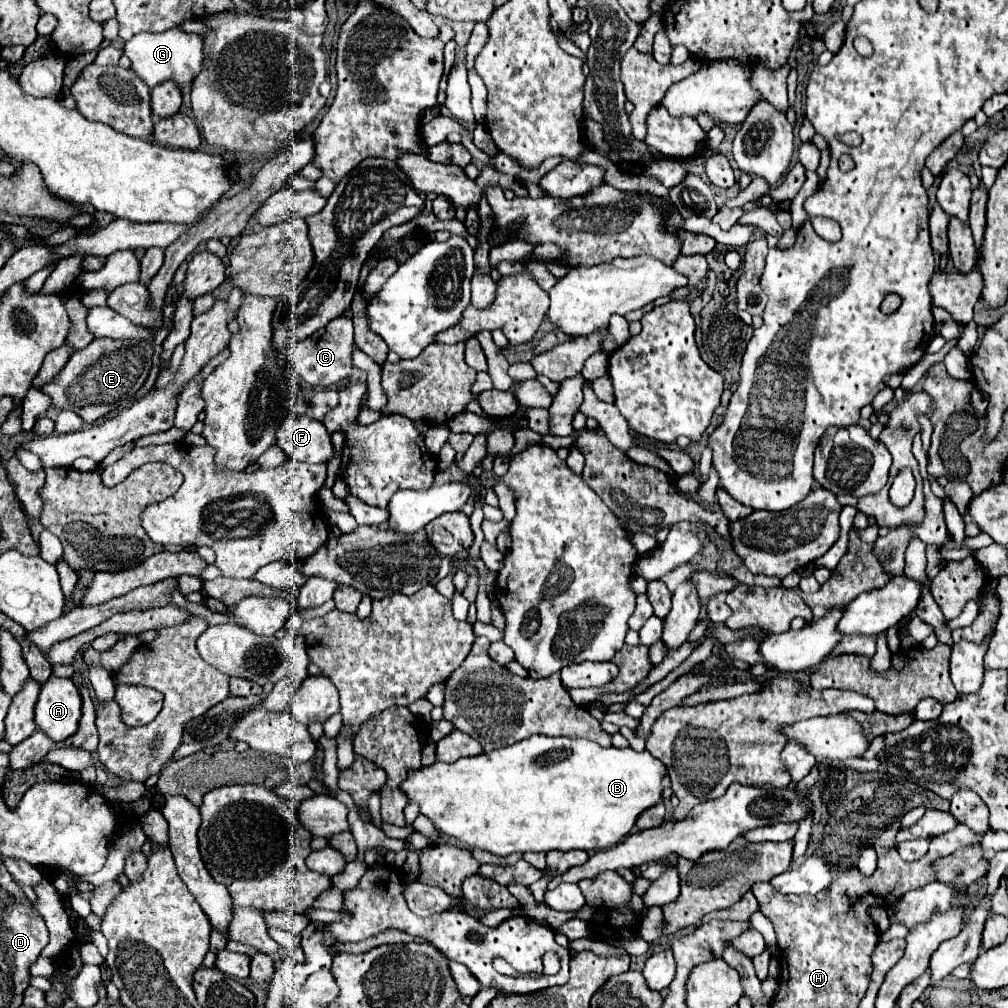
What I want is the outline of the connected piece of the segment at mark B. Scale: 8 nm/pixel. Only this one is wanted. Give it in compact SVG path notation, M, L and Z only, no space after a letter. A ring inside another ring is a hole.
M533 735L533 737L527 737L511 747L503 747L503 749L497 749L497 751L491 751L491 753L481 753L481 755L475 755L475 757L465 757L465 759L459 759L457 763L433 763L431 767L421 767L417 771L409 771L409 777L407 781L401 785L403 791L407 793L409 801L411 803L419 803L421 807L421 813L425 817L429 817L435 825L435 829L455 841L459 841L461 845L469 847L469 849L475 849L475 847L481 847L481 849L487 849L495 855L511 855L511 853L527 853L527 851L551 851L551 849L557 849L557 851L573 851L573 849L583 849L583 851L605 851L613 845L617 845L625 835L629 835L629 831L633 829L637 817L645 811L645 809L651 809L653 805L657 805L661 801L661 793L663 793L663 777L667 775L667 767L663 761L655 759L649 751L633 751L631 747L625 747L625 749L617 749L617 747L607 747L603 749L599 743L593 743L589 739L583 739L583 737L549 737L549 735Z

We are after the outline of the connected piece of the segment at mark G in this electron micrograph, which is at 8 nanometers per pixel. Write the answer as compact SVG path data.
M179 27L169 29L165 33L137 33L123 47L125 57L131 59L131 69L145 79L149 87L163 83L167 79L177 81L181 87L197 77L203 65L203 39L195 33L185 33Z

